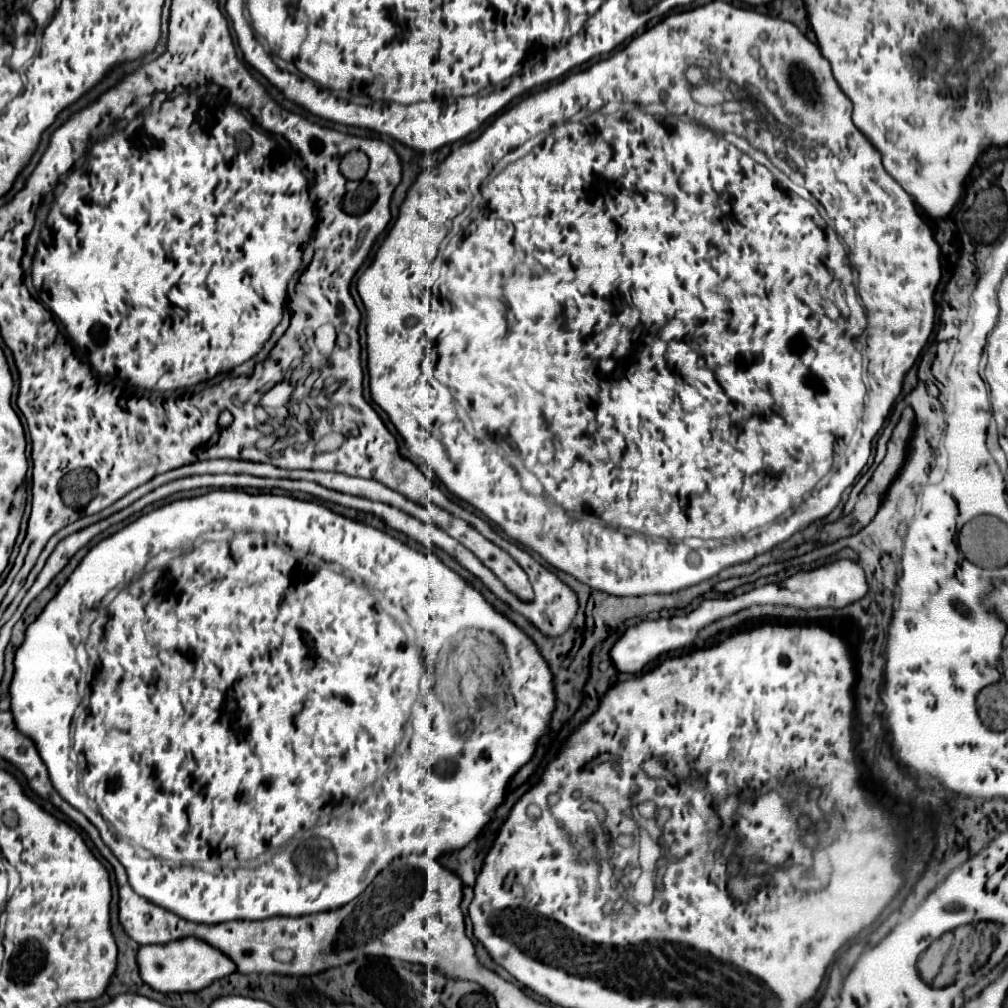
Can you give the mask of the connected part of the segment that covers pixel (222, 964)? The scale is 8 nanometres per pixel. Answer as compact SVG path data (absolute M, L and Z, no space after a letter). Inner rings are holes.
M196 938L170 942L168 946L140 946L136 962L140 968L140 978L158 992L200 992L214 980L234 972L232 962L228 962L220 950L212 950L210 946L204 946L204 942L196 942Z

